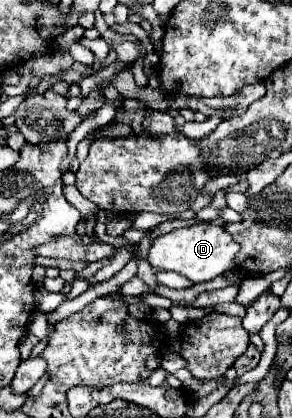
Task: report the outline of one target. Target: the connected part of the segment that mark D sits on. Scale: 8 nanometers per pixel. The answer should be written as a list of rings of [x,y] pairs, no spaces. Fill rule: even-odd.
[[[199,223],[157,237],[149,249],[147,261],[163,271],[177,271],[183,277],[191,279],[193,283],[203,283],[233,269],[237,253],[239,253],[239,243],[233,241],[233,237],[223,227]]]

